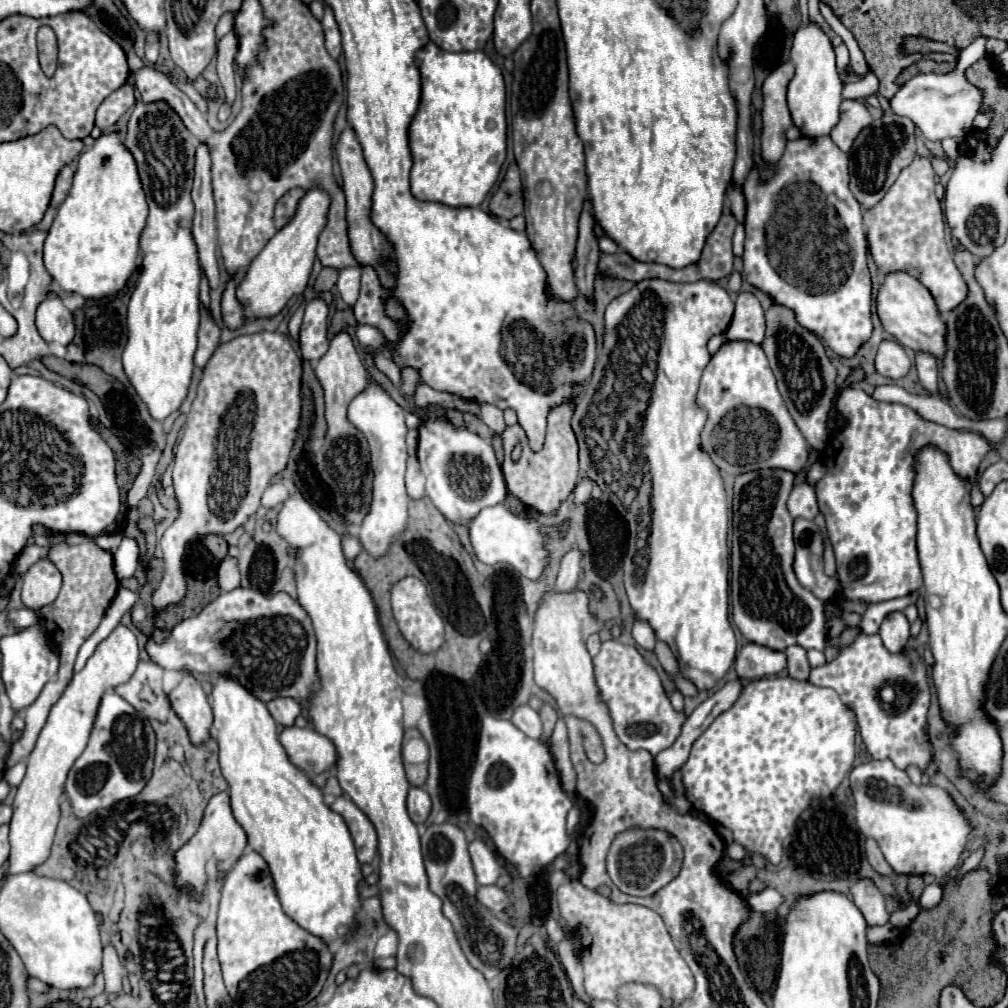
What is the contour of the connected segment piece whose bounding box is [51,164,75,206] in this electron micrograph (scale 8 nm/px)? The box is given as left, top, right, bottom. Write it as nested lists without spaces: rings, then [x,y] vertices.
[[[67,164],[61,172],[59,172],[59,178],[57,178],[57,182],[55,182],[55,190],[53,190],[53,206],[59,206],[63,200],[65,200],[65,196],[67,196],[67,192],[69,192],[69,188],[71,188],[71,178],[73,178],[73,168]]]

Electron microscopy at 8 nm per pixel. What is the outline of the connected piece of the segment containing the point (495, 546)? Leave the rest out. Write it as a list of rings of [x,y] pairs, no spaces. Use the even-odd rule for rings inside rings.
[[[497,504],[491,508],[485,508],[469,526],[471,542],[475,548],[477,558],[483,564],[511,564],[515,570],[521,572],[521,576],[529,580],[539,580],[547,562],[549,552],[545,548],[545,532],[541,530],[541,524],[535,518],[529,518],[525,512],[513,514],[505,508],[505,504]]]

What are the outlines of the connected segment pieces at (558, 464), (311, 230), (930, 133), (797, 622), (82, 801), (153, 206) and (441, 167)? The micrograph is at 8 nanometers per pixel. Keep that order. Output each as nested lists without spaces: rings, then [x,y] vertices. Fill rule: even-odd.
[[[563,404],[559,408],[553,408],[549,414],[549,426],[547,426],[547,440],[539,452],[533,452],[529,448],[529,442],[525,436],[521,436],[515,430],[507,430],[503,434],[505,440],[505,462],[503,462],[503,474],[507,488],[513,496],[517,496],[525,506],[531,506],[539,510],[541,514],[553,514],[559,504],[573,492],[579,476],[579,460],[577,460],[577,440],[571,430],[571,414],[573,406]],[[515,444],[521,444],[521,456],[517,462],[511,460],[511,450]]]
[[[321,186],[305,190],[295,216],[267,242],[261,254],[251,262],[245,278],[237,288],[237,298],[243,302],[247,318],[271,318],[287,304],[293,294],[303,294],[313,270],[317,238],[327,224],[329,204],[331,198]]]
[[[979,36],[977,40],[973,40],[973,44],[961,50],[957,68],[949,74],[917,74],[911,80],[907,80],[899,88],[899,92],[889,100],[891,112],[911,118],[927,140],[965,136],[971,130],[971,122],[977,116],[983,100],[983,94],[965,80],[965,68],[969,68],[971,62],[977,62],[985,54],[985,42],[987,38]]]
[[[787,470],[747,472],[735,478],[733,498],[733,550],[731,550],[731,606],[733,622],[741,634],[755,644],[785,650],[787,646],[801,646],[805,650],[825,650],[825,612],[823,602],[805,590],[793,572],[793,518],[787,512],[787,496],[793,488],[795,474]]]
[[[107,690],[101,698],[89,744],[73,764],[65,784],[73,812],[79,818],[85,818],[99,808],[109,808],[115,802],[137,796],[151,778],[153,756],[155,732],[149,720],[141,716],[125,698]]]
[[[137,96],[137,104],[127,122],[123,144],[125,148],[129,148],[129,152],[133,152],[133,158],[137,160],[137,172],[149,204],[149,218],[139,242],[143,252],[139,282],[131,294],[127,308],[128,337],[123,352],[123,368],[131,384],[135,386],[137,394],[147,404],[151,416],[155,420],[165,420],[173,410],[181,406],[181,402],[187,396],[195,368],[193,354],[197,350],[197,328],[201,318],[199,312],[201,266],[197,256],[197,244],[191,232],[191,222],[193,222],[191,188],[193,188],[193,160],[195,160],[197,140],[185,128],[185,124],[181,124],[181,118],[173,112],[173,108],[169,108],[169,104],[165,104],[163,100],[147,104]]]
[[[433,42],[415,54],[415,64],[421,72],[421,102],[409,124],[413,196],[447,206],[479,206],[507,156],[503,74],[481,50],[445,52]]]

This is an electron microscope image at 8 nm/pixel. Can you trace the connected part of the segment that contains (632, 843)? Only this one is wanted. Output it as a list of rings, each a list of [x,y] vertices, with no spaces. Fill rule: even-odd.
[[[629,828],[619,832],[607,852],[607,874],[613,884],[631,896],[653,896],[681,870],[683,848],[675,836],[657,828]]]

